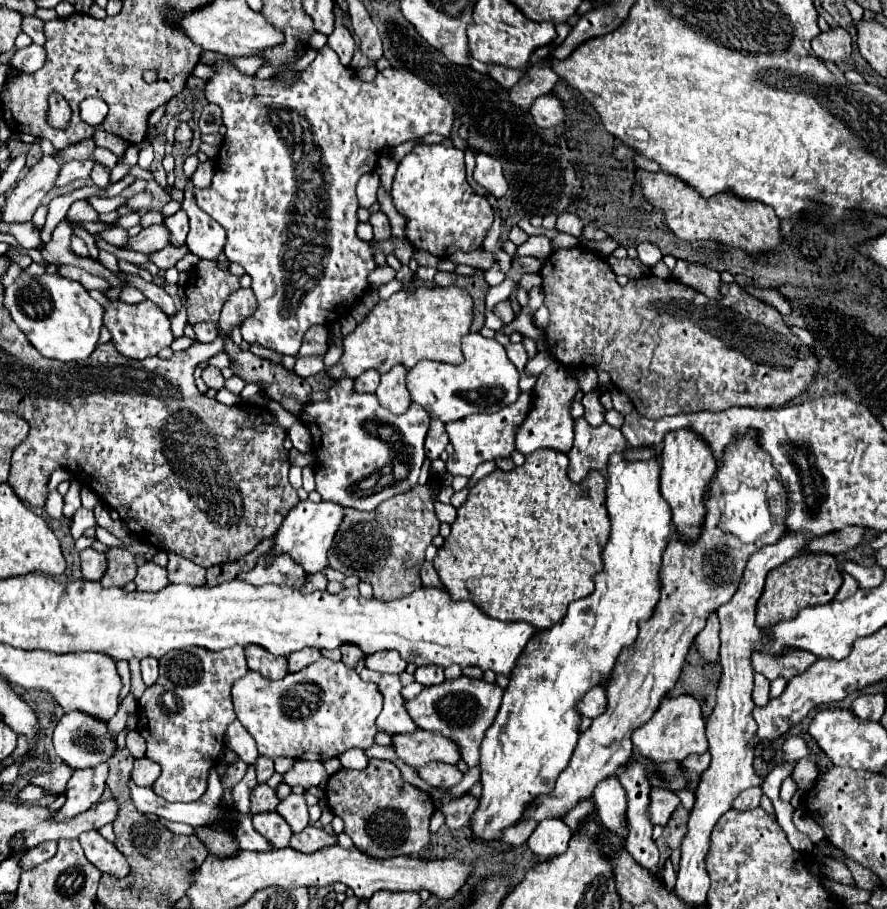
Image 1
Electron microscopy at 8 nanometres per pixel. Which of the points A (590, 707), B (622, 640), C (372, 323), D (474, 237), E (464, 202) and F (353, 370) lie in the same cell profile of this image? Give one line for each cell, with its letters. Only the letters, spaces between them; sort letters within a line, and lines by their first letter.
A
B
C F
D E

